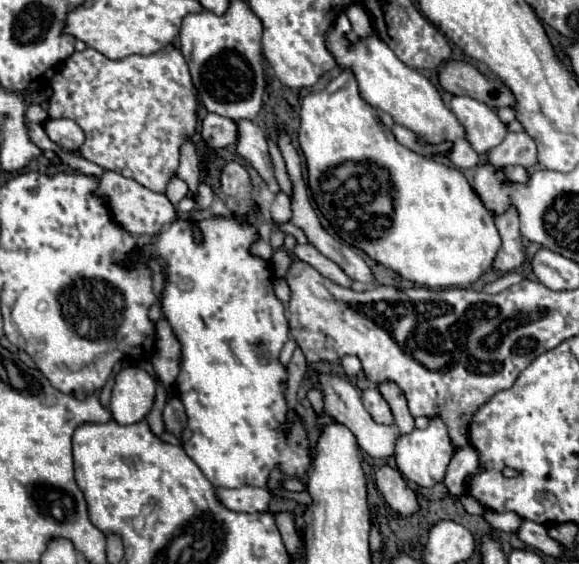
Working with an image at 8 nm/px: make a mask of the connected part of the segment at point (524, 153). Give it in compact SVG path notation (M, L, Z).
M525 131L507 133L503 143L489 151L489 163L495 167L507 167L507 165L531 167L537 163L535 141Z

